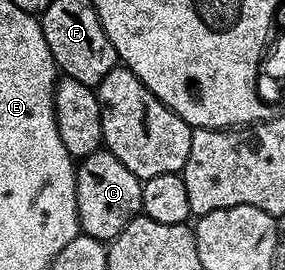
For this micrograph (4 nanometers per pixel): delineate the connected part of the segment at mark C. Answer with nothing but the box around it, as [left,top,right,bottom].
[75,149,142,241]

